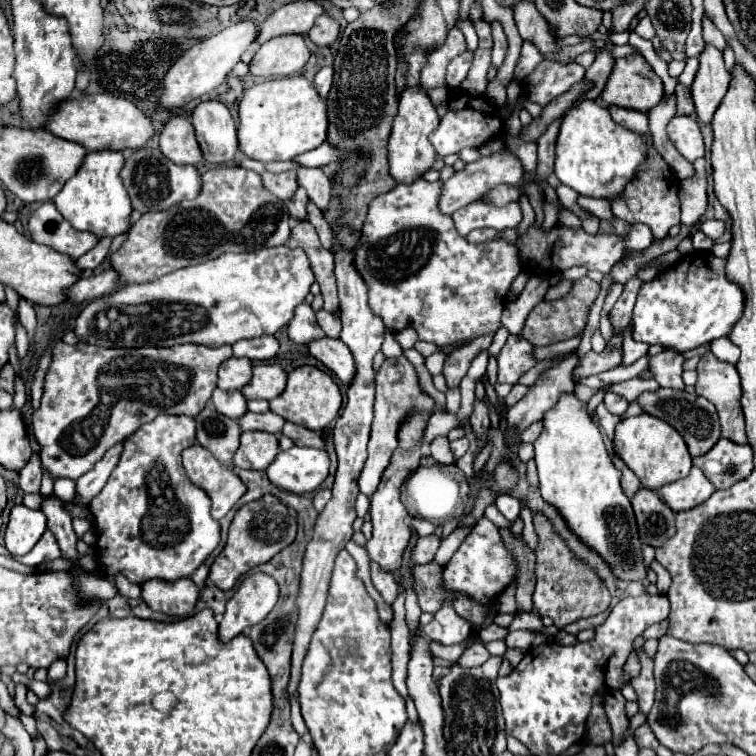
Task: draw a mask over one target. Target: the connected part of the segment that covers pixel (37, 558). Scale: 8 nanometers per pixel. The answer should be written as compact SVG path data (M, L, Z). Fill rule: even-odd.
M47 530L47 532L41 536L41 542L37 542L37 546L33 546L33 550L31 550L29 554L19 556L17 560L19 560L21 564L27 564L27 566L37 568L37 566L41 566L41 564L45 564L45 562L51 562L51 560L59 558L59 556L61 556L61 552L57 550L57 542L55 542L53 534L49 534L49 530Z

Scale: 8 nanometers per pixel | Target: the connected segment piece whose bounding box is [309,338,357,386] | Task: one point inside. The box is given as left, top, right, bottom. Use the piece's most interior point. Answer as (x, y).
(333, 353)

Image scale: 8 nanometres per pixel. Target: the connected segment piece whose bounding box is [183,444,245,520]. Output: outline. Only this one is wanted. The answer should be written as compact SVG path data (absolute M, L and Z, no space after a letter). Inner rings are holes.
M199 444L183 450L183 468L187 478L209 494L213 502L211 516L215 520L221 520L245 494L245 484L239 476L231 468L223 468L213 454Z

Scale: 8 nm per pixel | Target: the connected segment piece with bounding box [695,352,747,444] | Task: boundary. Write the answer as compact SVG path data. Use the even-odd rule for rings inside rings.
M707 352L705 356L701 356L699 366L697 366L697 384L695 390L699 396L707 398L719 414L721 420L721 436L737 442L737 444L747 444L747 436L745 436L745 418L743 418L743 410L741 410L741 386L739 386L739 374L735 370L735 366L717 360L711 352Z

